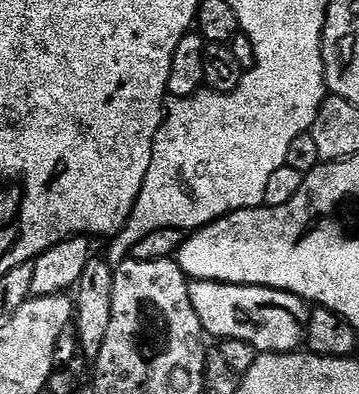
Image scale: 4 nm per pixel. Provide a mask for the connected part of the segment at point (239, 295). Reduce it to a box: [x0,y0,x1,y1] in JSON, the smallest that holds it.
[190,280,310,354]

